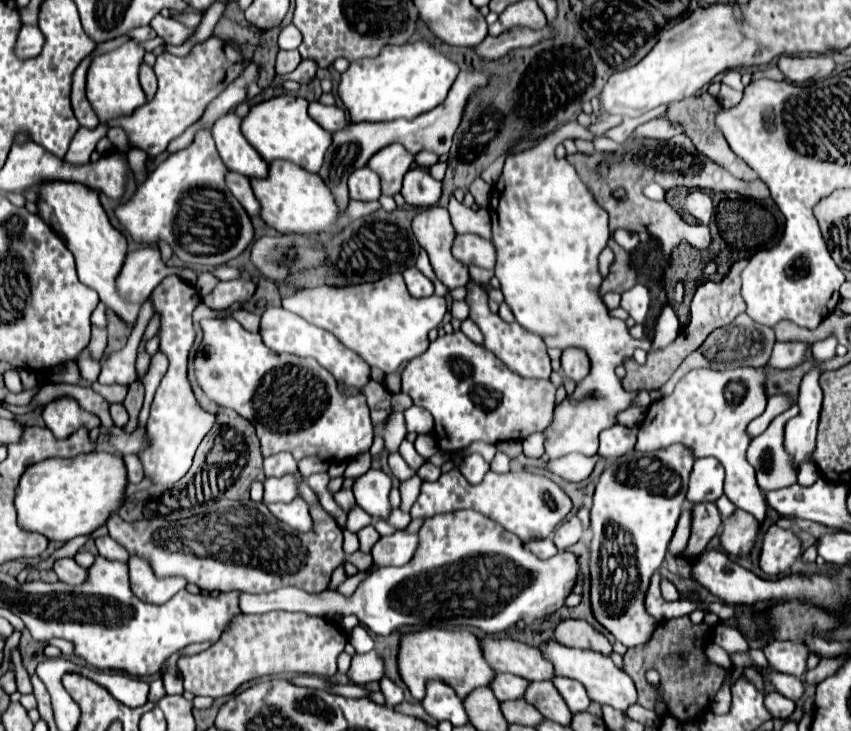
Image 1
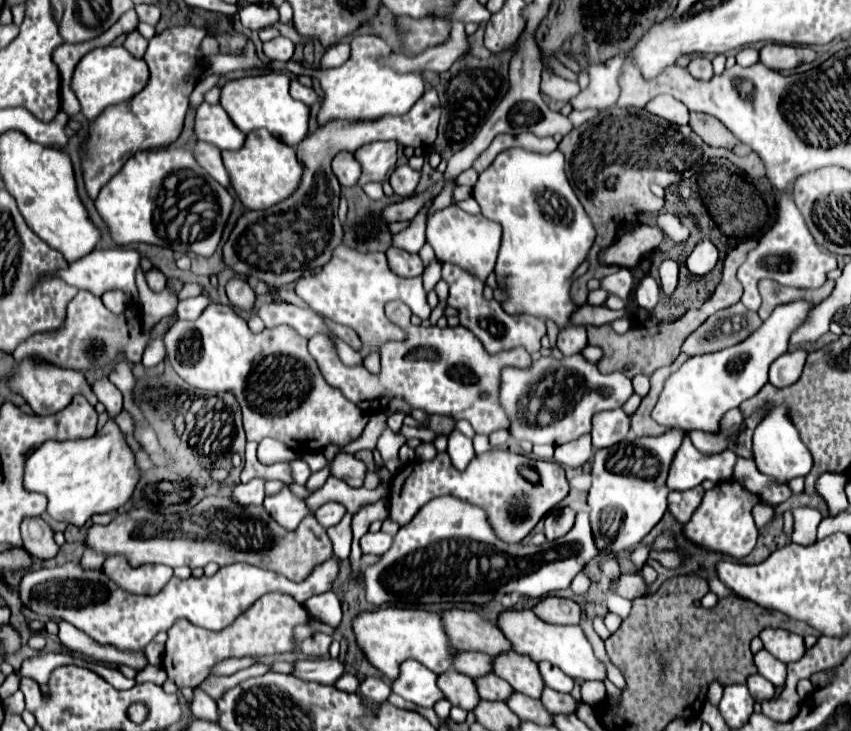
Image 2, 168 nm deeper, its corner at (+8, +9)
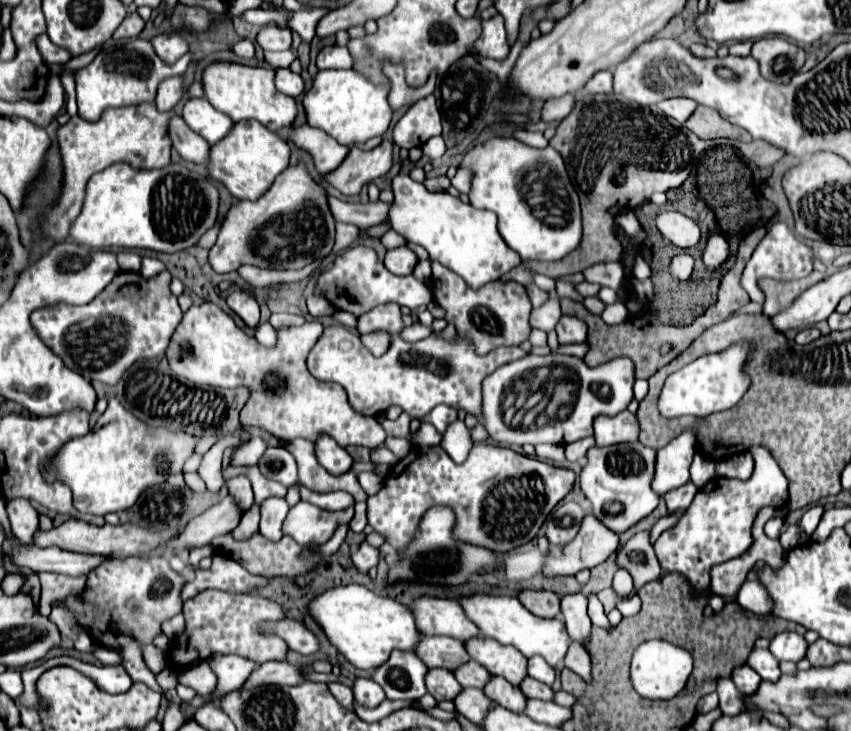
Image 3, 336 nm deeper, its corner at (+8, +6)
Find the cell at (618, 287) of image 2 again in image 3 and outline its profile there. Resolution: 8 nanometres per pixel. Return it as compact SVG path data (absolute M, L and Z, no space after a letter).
M602 262L602 264L592 264L590 268L586 268L584 278L588 282L596 282L600 286L608 286L612 290L618 290L624 278L624 270L620 262Z

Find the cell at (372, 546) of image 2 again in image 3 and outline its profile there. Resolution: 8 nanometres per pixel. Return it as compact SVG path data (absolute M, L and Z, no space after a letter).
M362 542L360 548L352 554L352 564L354 564L354 568L356 568L358 572L368 574L368 570L378 564L378 550L376 550L374 546Z

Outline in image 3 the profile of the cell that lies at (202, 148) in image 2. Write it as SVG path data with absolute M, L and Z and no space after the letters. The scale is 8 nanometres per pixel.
M176 112L172 114L172 118L168 122L168 136L172 140L172 146L176 148L176 152L184 160L190 160L190 162L196 162L196 164L204 164L206 166L210 144L204 142L200 134L192 132L186 126L186 122L182 120L182 116L178 116Z

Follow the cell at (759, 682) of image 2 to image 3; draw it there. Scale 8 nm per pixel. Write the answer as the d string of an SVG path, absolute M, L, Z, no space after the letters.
M742 664L732 670L732 682L740 692L752 694L760 684L760 676L748 664Z

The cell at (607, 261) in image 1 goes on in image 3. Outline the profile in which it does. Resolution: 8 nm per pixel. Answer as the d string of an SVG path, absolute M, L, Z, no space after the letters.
M558 280L558 282L556 282L556 294L558 294L560 298L572 298L572 300L582 302L582 296L574 292L574 284L570 284L570 282Z

